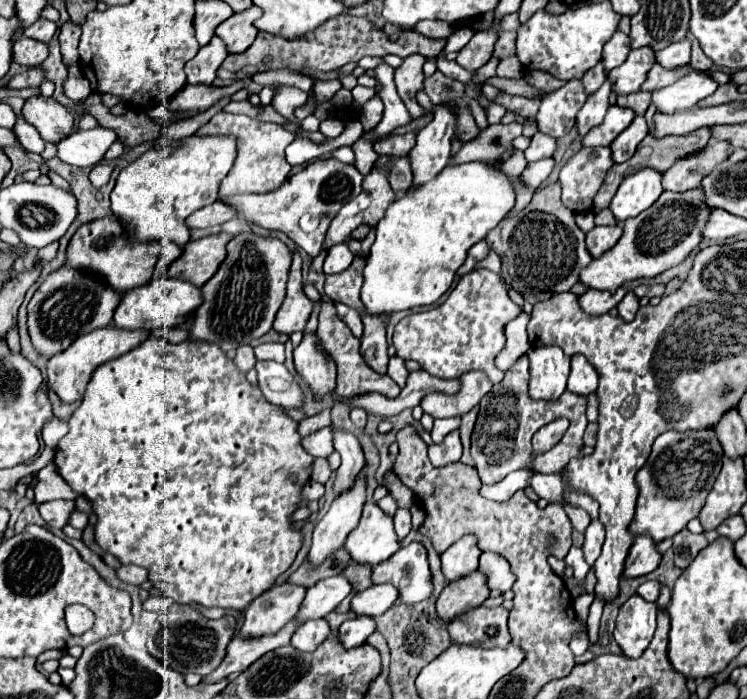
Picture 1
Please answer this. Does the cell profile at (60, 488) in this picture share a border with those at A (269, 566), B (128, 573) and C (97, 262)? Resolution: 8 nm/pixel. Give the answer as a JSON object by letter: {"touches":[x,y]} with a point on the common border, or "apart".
{"A":{"touches":[64,479]},"B":"apart","C":"apart"}

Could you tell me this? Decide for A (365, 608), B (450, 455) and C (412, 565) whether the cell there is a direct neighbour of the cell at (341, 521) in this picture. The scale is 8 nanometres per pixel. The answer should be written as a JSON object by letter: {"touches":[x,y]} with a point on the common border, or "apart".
{"A":"apart","B":"apart","C":"apart"}

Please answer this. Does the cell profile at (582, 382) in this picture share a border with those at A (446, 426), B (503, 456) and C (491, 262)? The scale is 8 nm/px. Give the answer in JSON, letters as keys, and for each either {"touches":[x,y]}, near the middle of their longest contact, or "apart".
{"A":"apart","B":{"touches":[576,393]},"C":"apart"}

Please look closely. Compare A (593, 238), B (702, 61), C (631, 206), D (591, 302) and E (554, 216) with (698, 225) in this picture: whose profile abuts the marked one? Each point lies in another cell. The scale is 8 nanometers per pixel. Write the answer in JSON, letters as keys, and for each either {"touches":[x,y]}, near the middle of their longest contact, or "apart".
{"A":{"touches":[614,245]},"B":"apart","C":{"touches":[643,210]},"D":{"touches":[604,289]},"E":{"touches":[585,267]}}

